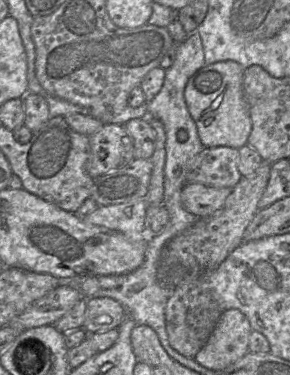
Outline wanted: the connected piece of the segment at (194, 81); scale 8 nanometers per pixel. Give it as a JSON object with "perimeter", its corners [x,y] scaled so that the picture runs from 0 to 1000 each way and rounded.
{"perimeter":[[[783,160],[710,173],[648,211],[634,264],[707,395],[779,389],[824,397],[852,384],[869,325],[841,259],[838,203],[841,181]]]}

